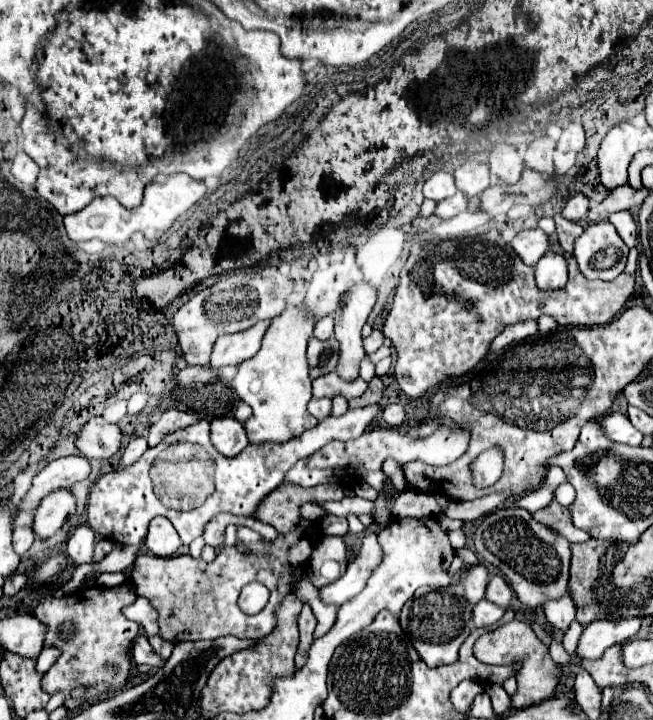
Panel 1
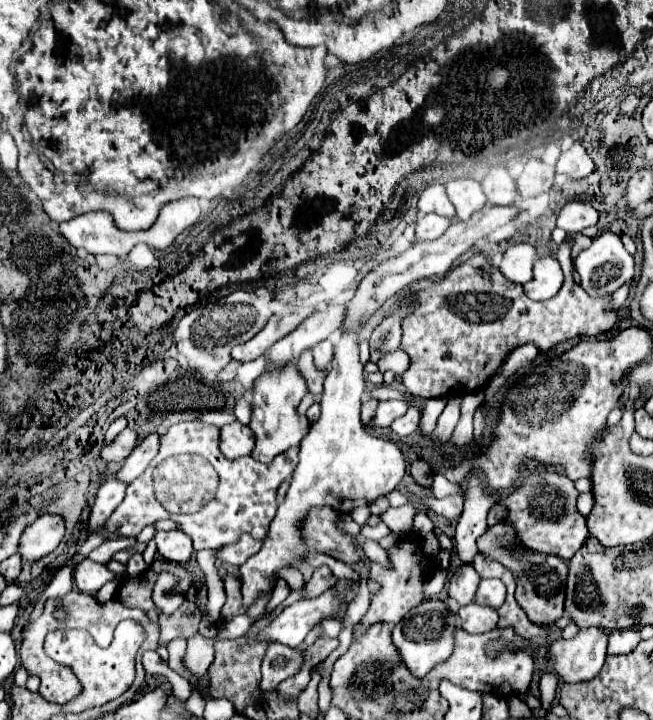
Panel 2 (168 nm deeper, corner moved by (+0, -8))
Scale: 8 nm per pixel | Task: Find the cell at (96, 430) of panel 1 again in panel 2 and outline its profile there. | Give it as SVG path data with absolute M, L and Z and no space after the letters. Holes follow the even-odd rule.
M124 429L112 445L104 445L102 447L102 461L106 463L124 463L128 459L128 455L132 453L132 449L136 447L138 441L138 433L134 429Z

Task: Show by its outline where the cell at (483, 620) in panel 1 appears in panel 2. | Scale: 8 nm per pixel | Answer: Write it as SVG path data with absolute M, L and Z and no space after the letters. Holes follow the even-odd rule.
M468 603L456 611L456 615L462 621L462 629L468 633L486 633L496 627L498 613L494 609L488 609L486 605Z

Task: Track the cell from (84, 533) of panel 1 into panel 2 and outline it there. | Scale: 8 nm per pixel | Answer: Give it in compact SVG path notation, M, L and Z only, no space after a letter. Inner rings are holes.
M84 559L76 565L74 569L74 583L76 587L82 591L82 593L88 593L88 595L96 595L104 583L116 579L116 575L106 569L106 565L100 565L100 563L94 563L90 559Z

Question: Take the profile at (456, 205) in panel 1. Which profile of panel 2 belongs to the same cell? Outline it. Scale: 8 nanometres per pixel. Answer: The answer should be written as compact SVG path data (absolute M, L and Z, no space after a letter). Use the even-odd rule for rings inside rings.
M424 215L416 219L416 239L438 239L450 227L452 219L440 215Z

